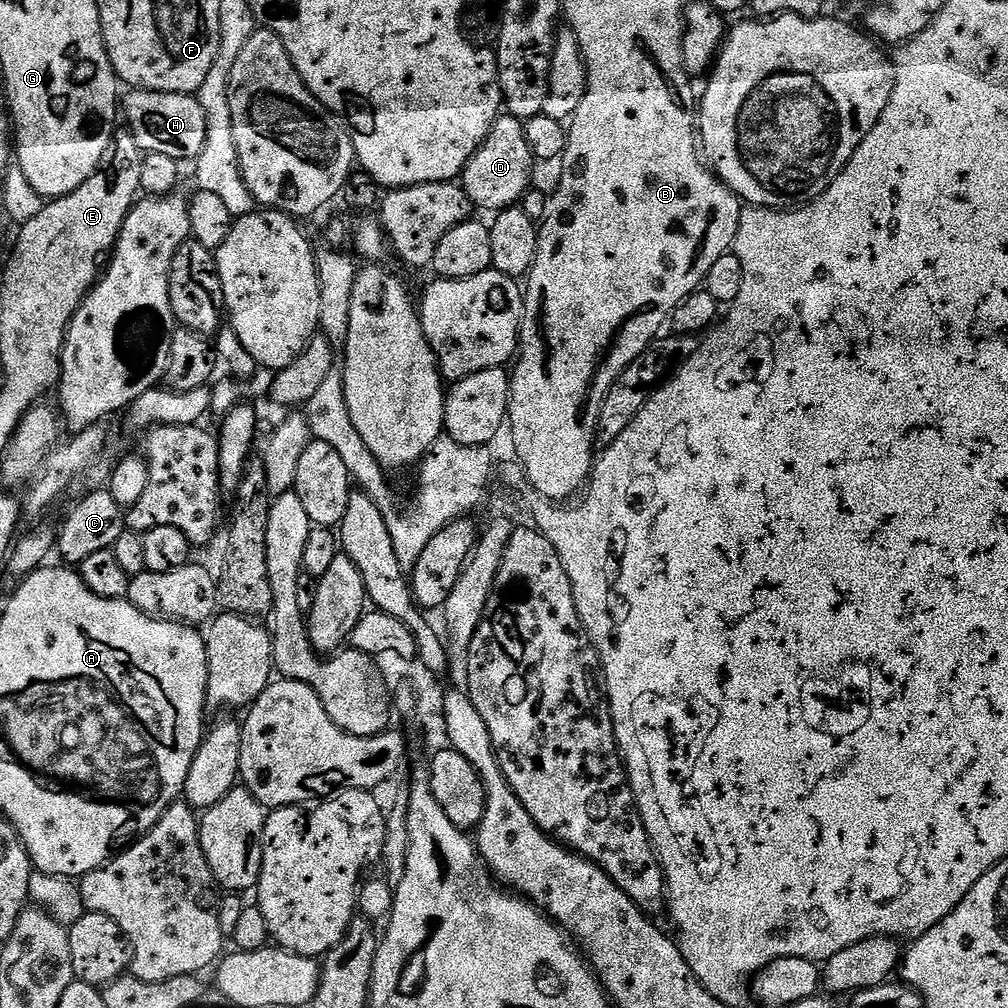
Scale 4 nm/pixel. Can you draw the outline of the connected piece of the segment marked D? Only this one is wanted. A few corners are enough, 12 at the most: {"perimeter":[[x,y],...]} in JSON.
{"perimeter":[[502,114],[463,170],[489,214],[533,187],[524,121]]}

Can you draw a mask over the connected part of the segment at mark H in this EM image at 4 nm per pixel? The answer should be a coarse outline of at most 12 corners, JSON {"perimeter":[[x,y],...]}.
{"perimeter":[[147,92],[122,100],[144,153],[195,161],[206,112],[195,95]]}

